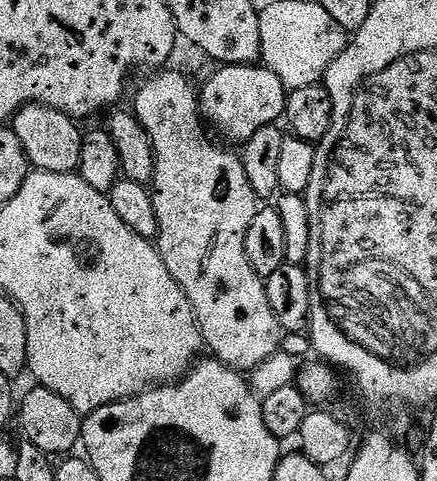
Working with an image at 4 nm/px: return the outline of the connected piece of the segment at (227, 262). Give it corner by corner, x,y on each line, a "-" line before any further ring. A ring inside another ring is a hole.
170,70
151,74
154,76
135,93
132,104
134,114
144,125
148,137
152,137
156,157
152,184
158,222
156,246
164,265
168,265
168,273
172,273
180,289
184,289
196,313
202,342
209,354
236,371
250,373
280,350
284,338
276,313
272,313
272,305
268,305
265,282
256,269
252,269
246,252
248,225
252,225
252,217
256,217
260,209
260,200
248,181
241,158
235,152
233,155
225,151
221,142
213,143
206,136
208,127
200,106
199,88
190,84
188,76

